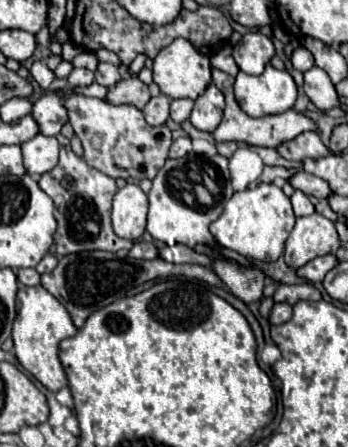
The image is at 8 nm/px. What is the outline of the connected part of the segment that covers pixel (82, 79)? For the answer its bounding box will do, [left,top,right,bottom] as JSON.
[68,69,94,87]

